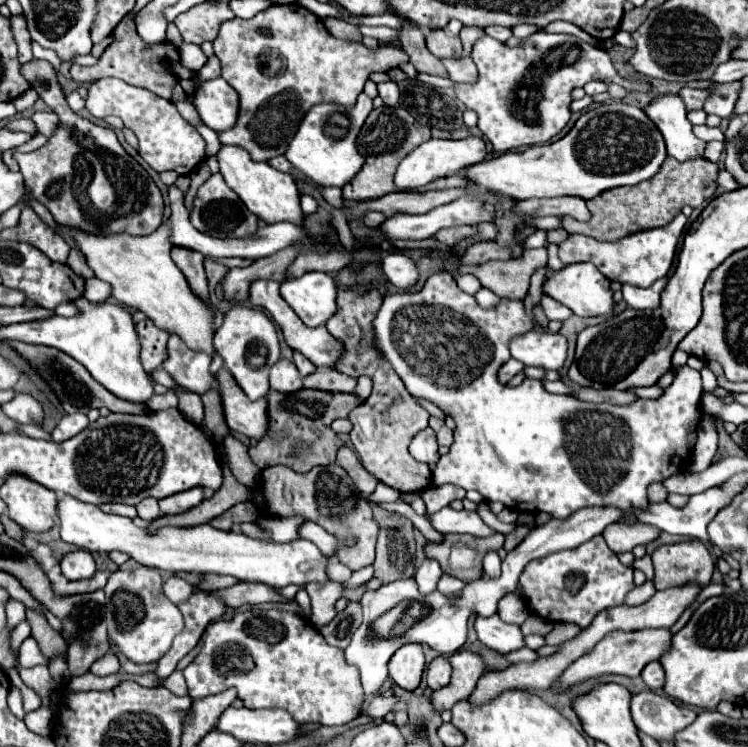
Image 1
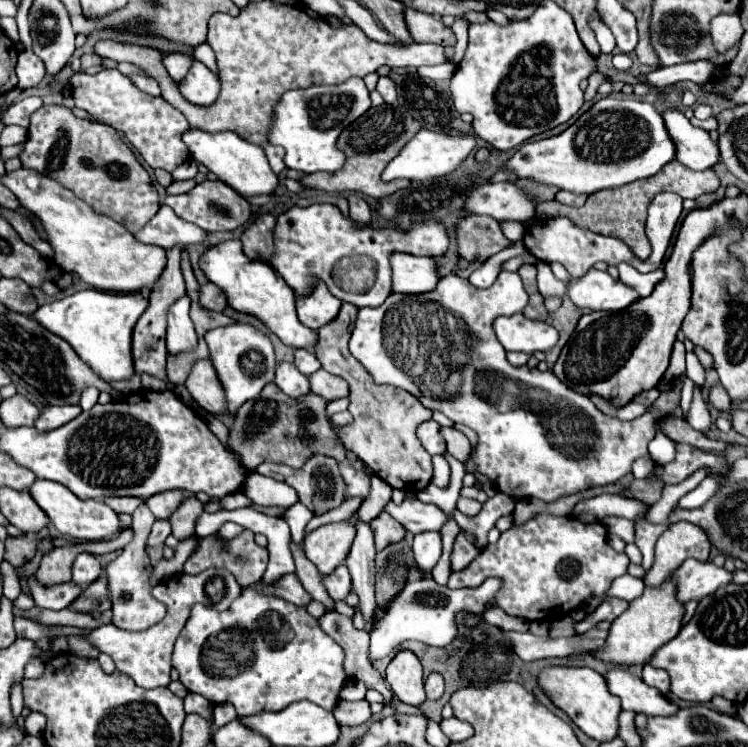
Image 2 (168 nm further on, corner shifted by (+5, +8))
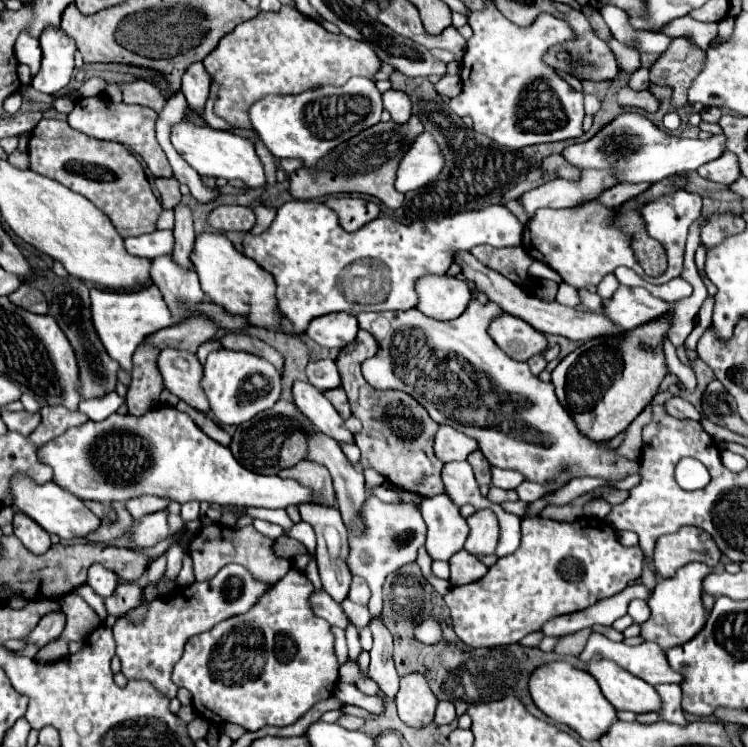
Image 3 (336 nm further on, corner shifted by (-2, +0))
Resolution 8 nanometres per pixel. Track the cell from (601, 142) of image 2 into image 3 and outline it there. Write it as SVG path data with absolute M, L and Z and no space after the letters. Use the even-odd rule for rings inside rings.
M620 113L608 125L604 125L592 139L568 145L562 151L562 157L580 171L584 169L614 171L618 183L658 183L672 175L696 171L702 163L716 159L726 149L724 141L726 141L724 135L714 135L708 141L674 137L662 131L658 125L654 125L648 117L640 113Z

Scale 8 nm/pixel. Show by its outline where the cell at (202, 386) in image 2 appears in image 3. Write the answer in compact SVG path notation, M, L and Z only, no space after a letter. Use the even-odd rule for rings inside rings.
M162 349L158 357L158 367L168 391L172 391L190 407L202 413L210 411L206 393L200 387L204 367L200 365L194 353L180 351L180 349Z

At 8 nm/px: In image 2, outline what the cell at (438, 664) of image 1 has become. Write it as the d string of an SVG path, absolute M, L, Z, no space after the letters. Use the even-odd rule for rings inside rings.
M431 673L429 679L425 681L425 691L427 691L427 699L437 701L443 695L443 677L437 673Z

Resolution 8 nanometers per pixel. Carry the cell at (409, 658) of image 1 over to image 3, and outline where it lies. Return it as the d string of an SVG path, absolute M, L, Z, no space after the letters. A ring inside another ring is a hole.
M408 673L400 679L400 691L396 693L398 715L412 727L426 727L434 719L436 695L430 691L424 675Z

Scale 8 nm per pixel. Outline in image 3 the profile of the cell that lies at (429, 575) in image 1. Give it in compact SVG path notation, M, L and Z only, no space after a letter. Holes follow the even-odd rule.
M446 495L422 499L420 511L428 525L428 555L434 561L448 561L454 553L458 553L464 547L468 535L466 519L460 517L458 507Z

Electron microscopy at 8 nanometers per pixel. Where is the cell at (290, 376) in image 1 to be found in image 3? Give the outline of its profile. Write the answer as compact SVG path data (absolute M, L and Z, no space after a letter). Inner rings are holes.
M294 381L292 385L292 401L294 405L316 425L316 429L338 443L352 443L352 433L344 429L344 419L332 407L332 403L318 391L314 385L306 381Z

